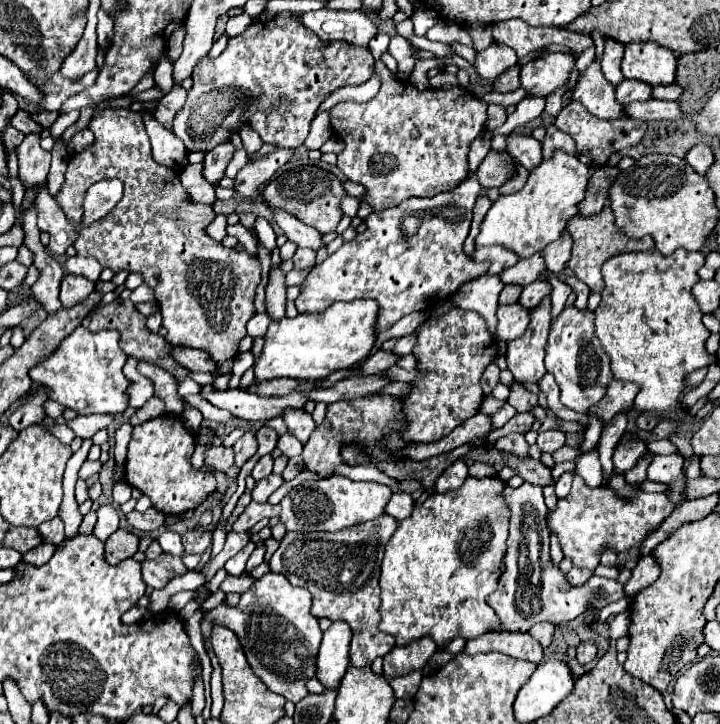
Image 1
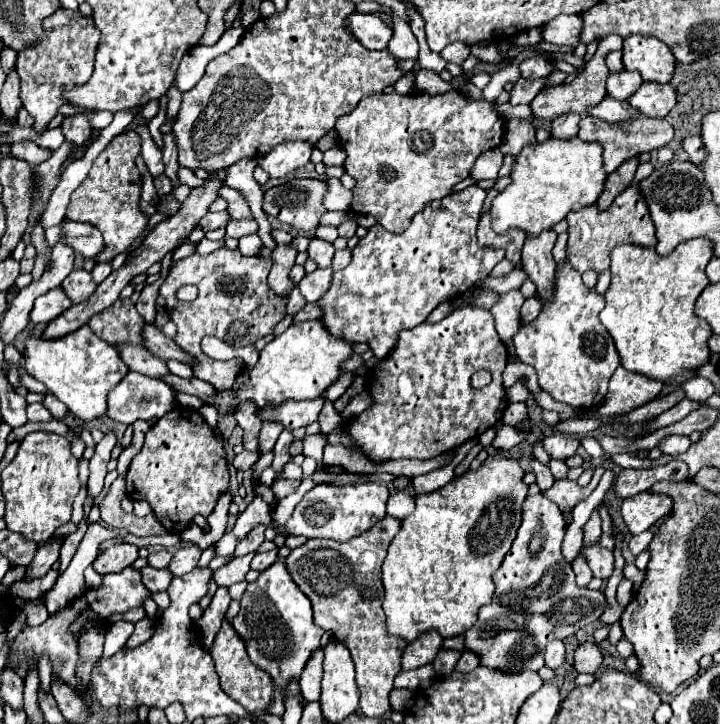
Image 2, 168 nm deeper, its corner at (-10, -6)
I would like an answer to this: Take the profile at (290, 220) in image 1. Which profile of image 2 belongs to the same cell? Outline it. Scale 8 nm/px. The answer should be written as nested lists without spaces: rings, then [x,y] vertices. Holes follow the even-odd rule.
[[[312,238],[310,246],[308,246],[308,256],[316,262],[318,268],[328,268],[332,264],[332,256],[334,256],[334,246],[326,240],[318,240]]]

